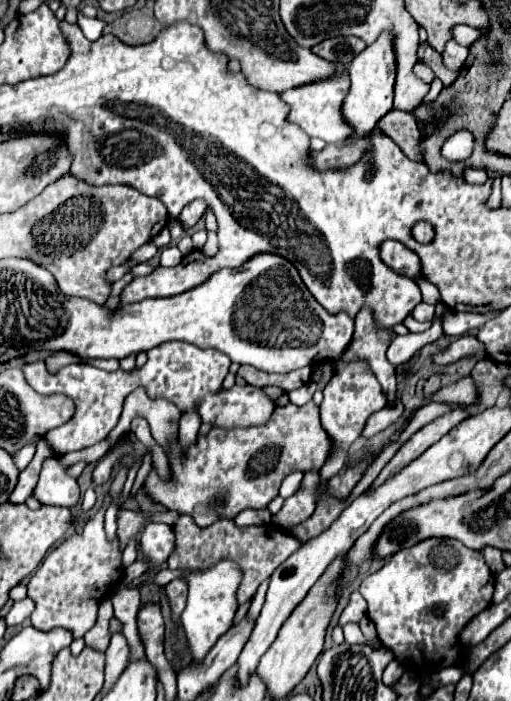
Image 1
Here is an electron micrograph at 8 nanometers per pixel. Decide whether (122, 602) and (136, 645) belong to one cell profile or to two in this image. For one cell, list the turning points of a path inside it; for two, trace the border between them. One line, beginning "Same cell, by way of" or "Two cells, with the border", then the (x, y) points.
Same cell, by way of (121, 614), (132, 623)

